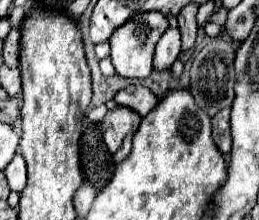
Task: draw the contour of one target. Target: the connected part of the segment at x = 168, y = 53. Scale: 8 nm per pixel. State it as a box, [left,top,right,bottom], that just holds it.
[154,29,180,73]

